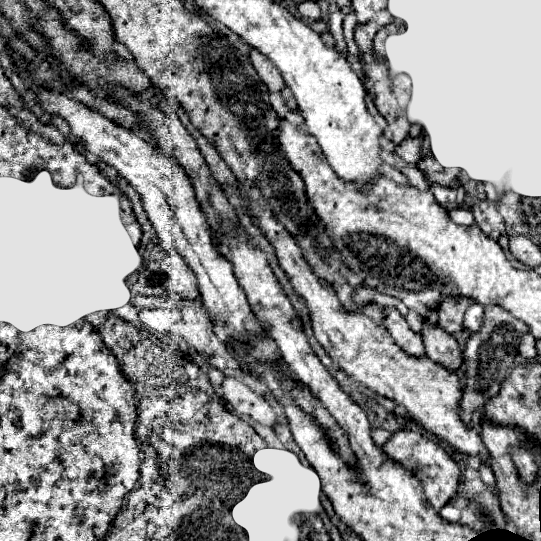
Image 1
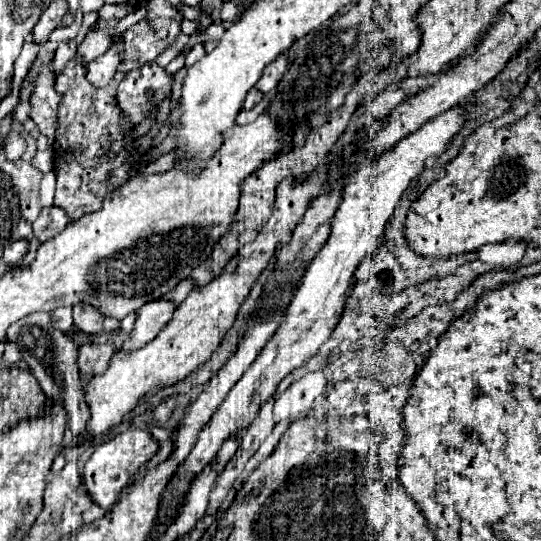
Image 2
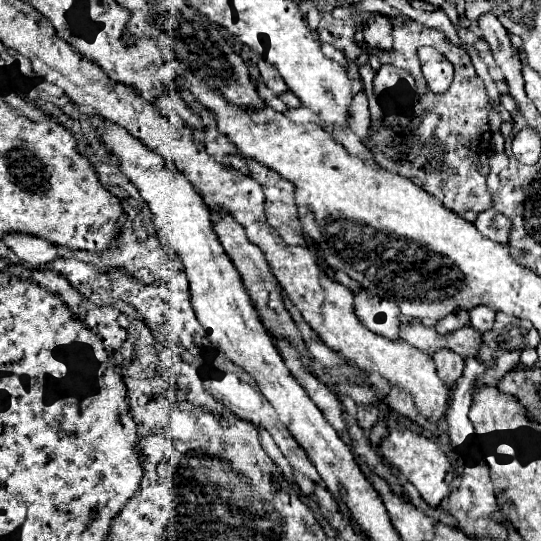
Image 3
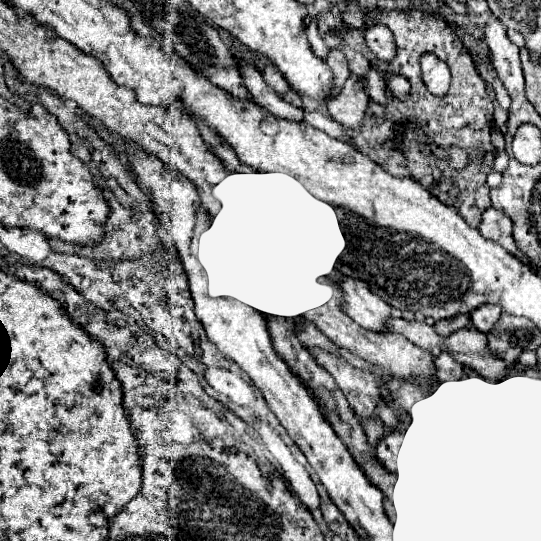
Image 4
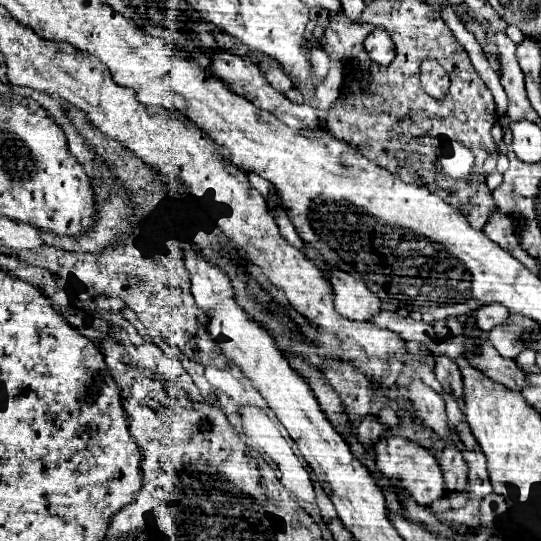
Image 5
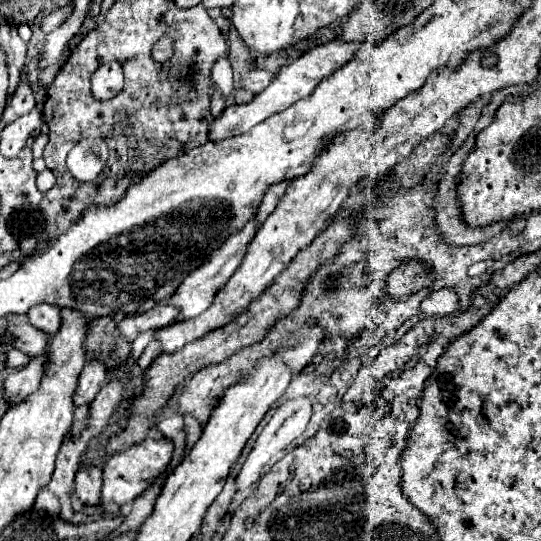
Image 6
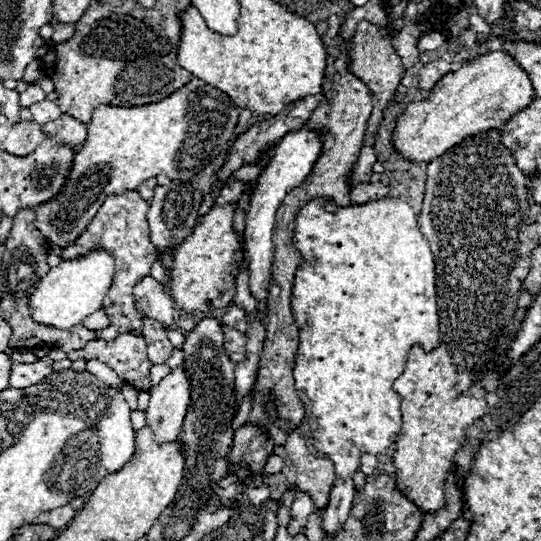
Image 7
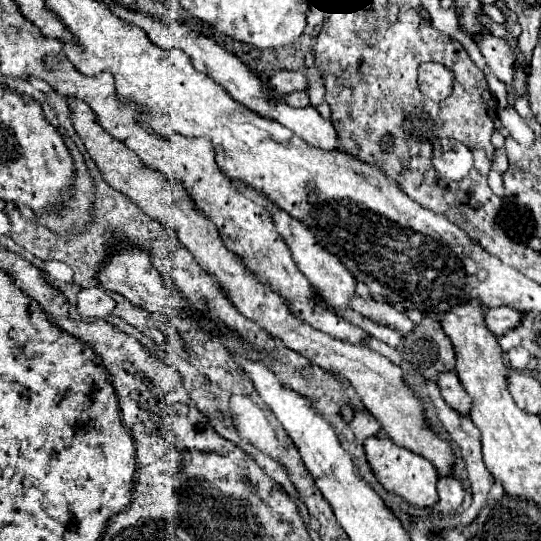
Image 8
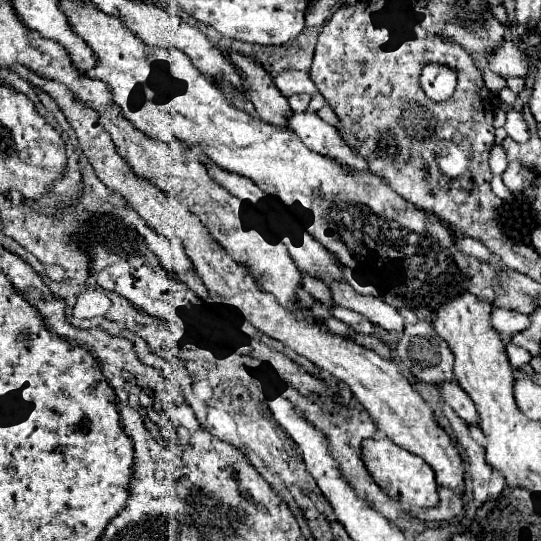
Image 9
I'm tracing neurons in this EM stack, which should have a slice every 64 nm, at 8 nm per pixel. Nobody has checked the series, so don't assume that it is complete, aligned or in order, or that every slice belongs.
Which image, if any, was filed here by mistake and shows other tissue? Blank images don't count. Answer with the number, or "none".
7

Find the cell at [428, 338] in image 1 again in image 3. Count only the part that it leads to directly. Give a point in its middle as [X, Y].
[450, 366]

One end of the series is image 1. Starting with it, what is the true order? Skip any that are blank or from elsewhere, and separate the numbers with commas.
1, 2, 3, 4, 5, 6, 8, 9

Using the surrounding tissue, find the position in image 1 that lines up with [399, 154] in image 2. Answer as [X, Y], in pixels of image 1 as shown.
[141, 154]

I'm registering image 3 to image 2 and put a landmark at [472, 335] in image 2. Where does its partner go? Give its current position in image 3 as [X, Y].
[68, 335]

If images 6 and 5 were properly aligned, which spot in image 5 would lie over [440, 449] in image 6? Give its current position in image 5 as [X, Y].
[100, 449]

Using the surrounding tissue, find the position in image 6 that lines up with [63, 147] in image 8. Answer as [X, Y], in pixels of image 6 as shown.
[477, 147]

